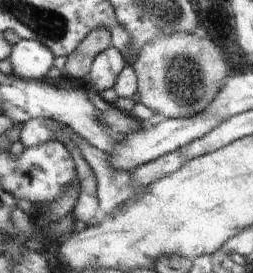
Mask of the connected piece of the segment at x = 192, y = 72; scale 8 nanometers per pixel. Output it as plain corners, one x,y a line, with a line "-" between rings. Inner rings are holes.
186,31
160,35
140,51
130,65
137,76
141,102
163,118
196,115
198,111
204,111
222,91
220,80
228,74
226,62
214,42
208,42
208,38
198,36
196,32

